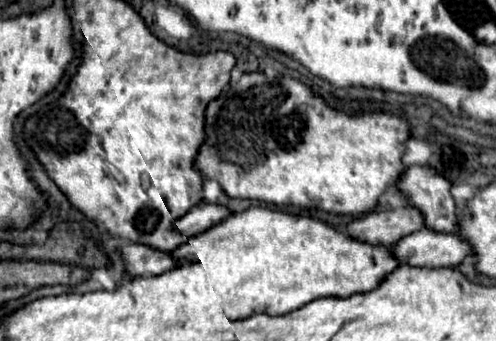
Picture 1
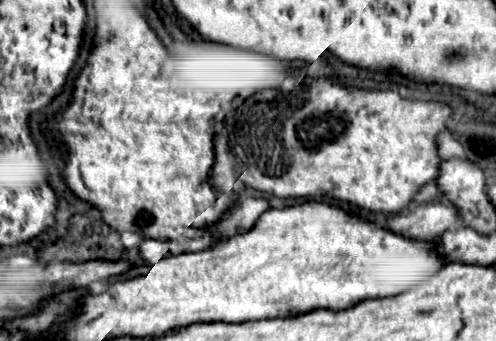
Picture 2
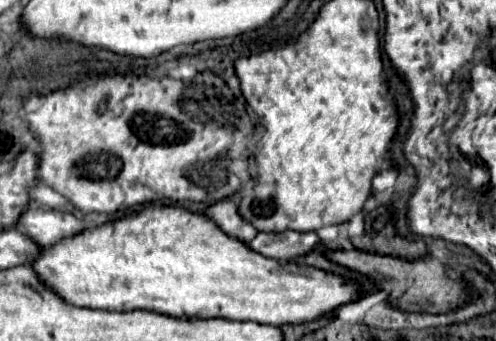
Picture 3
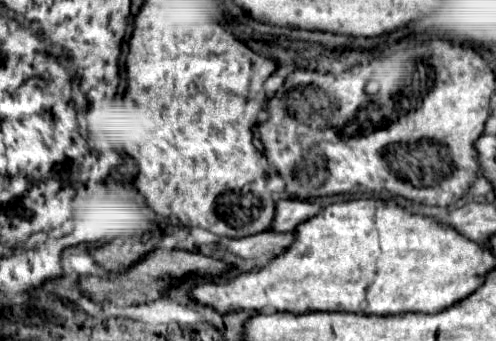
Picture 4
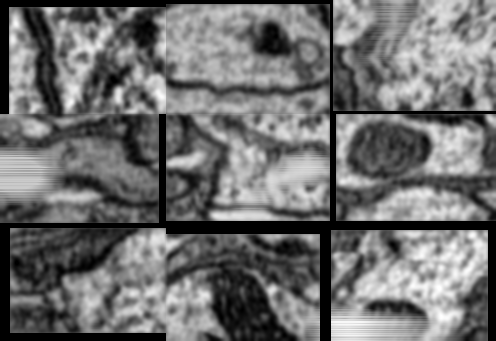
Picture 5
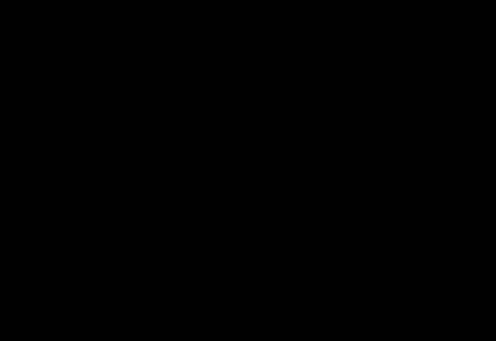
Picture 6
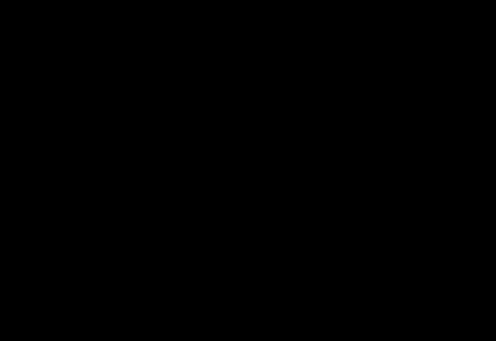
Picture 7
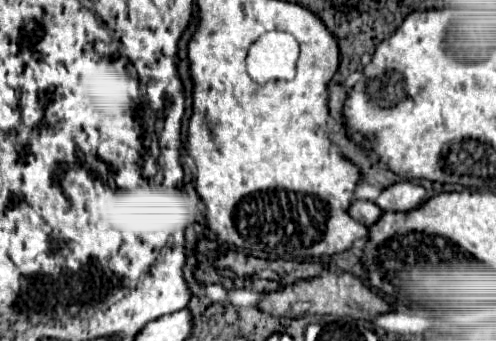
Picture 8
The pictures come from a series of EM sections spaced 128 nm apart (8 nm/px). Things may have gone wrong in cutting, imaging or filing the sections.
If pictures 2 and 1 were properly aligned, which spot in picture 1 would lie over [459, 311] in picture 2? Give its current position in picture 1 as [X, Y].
[447, 307]

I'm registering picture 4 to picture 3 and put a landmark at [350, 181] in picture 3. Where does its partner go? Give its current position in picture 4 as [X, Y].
[145, 181]

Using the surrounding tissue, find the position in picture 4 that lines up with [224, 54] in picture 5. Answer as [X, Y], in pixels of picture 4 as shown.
[423, 280]

